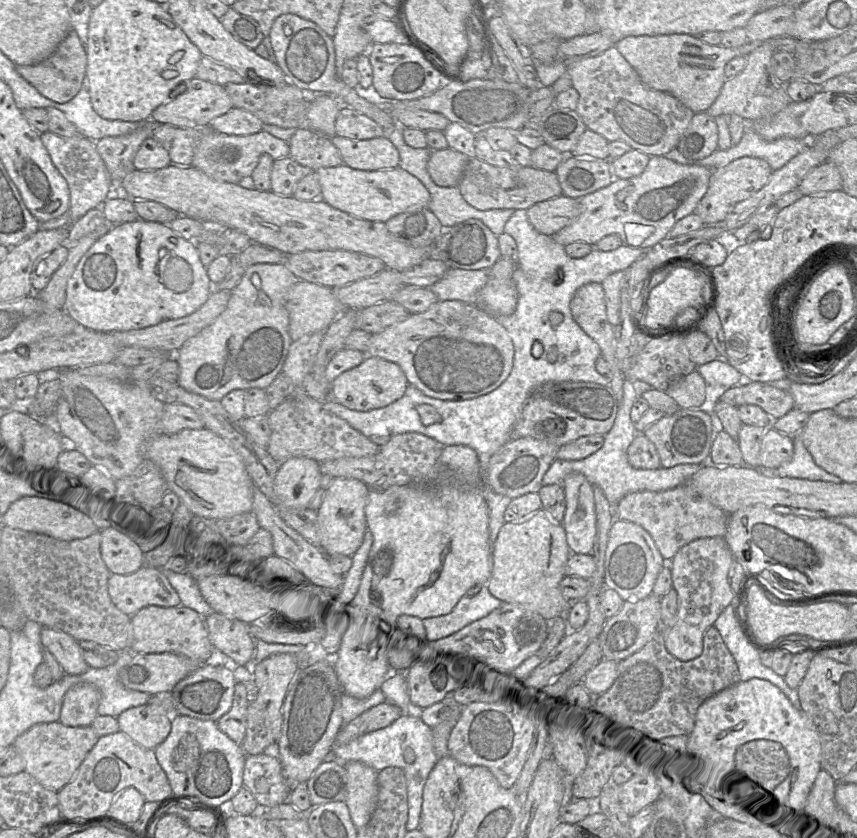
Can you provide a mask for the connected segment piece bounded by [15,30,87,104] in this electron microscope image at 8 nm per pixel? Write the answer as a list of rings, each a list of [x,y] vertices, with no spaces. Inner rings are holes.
[[[71,30],[48,58],[34,65],[15,65],[15,68],[17,73],[41,95],[54,102],[64,104],[73,99],[83,87],[86,65],[85,48],[76,31]]]

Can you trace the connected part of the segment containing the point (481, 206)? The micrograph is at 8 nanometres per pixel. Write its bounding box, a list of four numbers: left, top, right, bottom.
[458,157,562,210]

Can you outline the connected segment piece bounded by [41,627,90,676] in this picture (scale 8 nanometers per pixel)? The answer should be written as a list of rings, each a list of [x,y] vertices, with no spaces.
[[[43,627],[41,642],[43,647],[55,657],[65,674],[78,676],[90,668],[84,660],[79,642],[69,634]]]

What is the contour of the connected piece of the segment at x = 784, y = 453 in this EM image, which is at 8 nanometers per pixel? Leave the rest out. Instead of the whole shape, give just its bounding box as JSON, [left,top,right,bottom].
[760,427,793,468]

